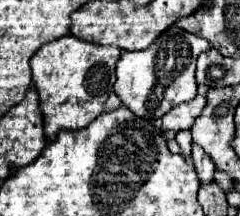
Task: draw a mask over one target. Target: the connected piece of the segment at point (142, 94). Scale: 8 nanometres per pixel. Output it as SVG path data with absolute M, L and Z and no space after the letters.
M177 26L165 30L157 42L141 52L123 52L117 62L117 82L113 86L119 100L139 118L157 120L163 118L173 106L189 102L197 94L195 64L201 52L211 46L205 38L183 32Z

